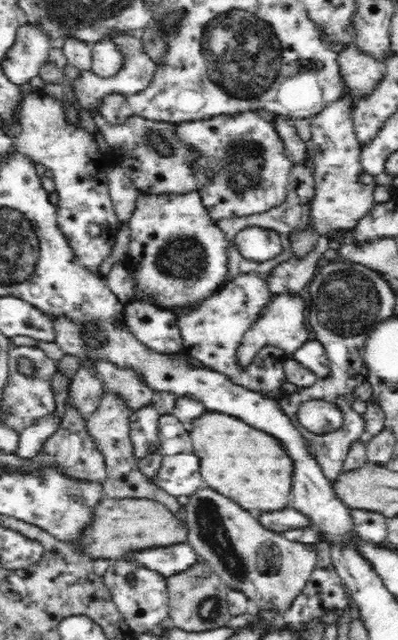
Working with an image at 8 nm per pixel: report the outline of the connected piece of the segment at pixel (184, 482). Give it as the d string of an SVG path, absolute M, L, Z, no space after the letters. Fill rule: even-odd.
M193 453L162 456L162 464L152 477L151 484L169 495L190 496L204 484L199 458Z

